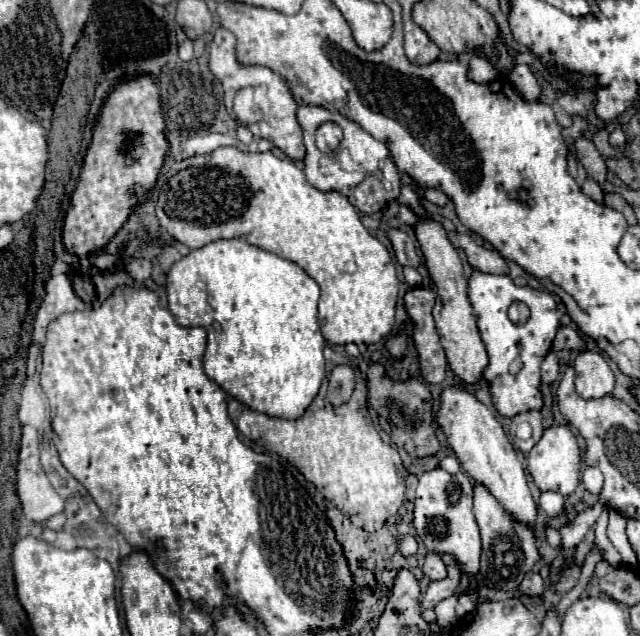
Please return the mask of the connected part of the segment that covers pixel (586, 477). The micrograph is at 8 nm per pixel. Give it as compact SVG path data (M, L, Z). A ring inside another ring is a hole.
M586 468L582 474L582 484L590 494L598 494L602 490L602 472L598 468Z

